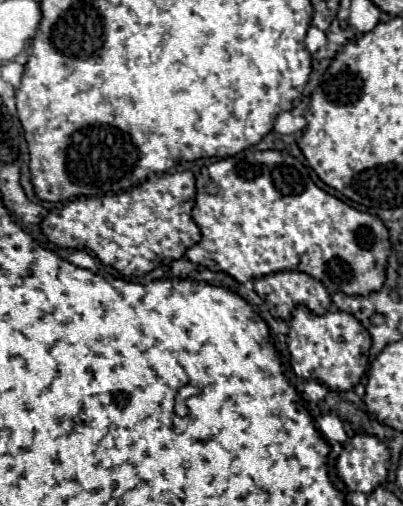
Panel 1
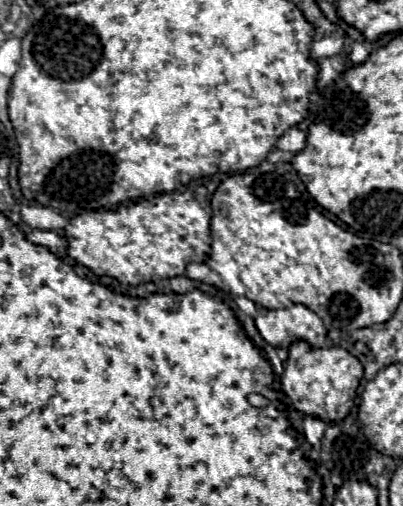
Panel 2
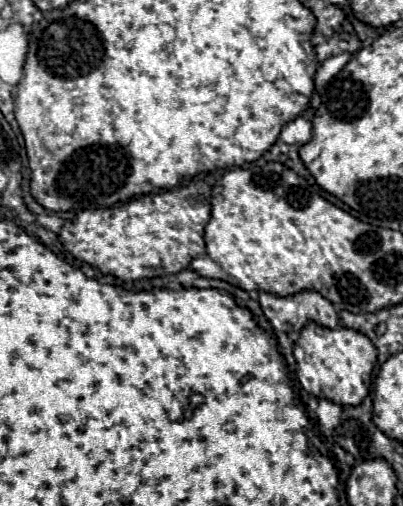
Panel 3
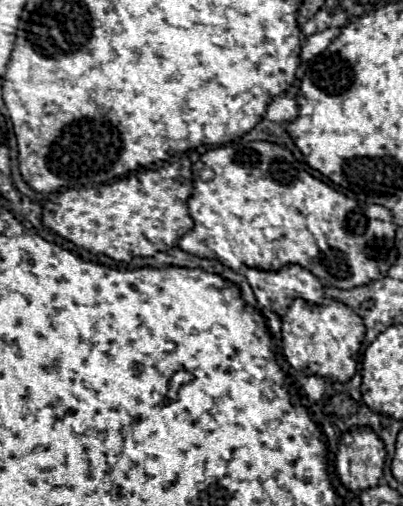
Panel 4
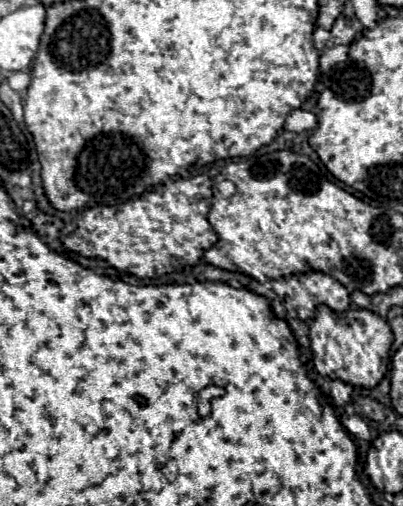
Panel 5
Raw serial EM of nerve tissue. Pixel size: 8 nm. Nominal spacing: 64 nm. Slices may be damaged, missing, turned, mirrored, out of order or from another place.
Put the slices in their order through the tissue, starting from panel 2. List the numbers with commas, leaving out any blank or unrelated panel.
2, 3, 4, 5, 1

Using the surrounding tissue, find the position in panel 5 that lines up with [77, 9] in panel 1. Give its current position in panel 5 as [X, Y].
[81, 14]

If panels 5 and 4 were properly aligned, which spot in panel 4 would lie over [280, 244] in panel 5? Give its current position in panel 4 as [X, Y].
[254, 229]

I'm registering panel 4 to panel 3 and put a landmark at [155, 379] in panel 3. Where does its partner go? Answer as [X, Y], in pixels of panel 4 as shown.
[145, 361]

